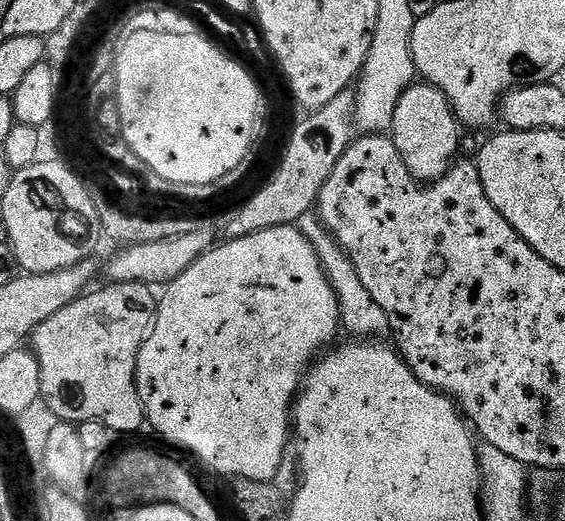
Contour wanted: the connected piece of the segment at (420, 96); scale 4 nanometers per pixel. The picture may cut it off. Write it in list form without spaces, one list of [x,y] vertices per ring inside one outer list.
[[[415,82],[404,94],[400,94],[400,102],[396,102],[396,114],[392,118],[392,139],[396,150],[400,150],[400,158],[404,158],[404,166],[416,179],[423,182],[433,182],[452,167],[454,155],[458,152],[458,131],[460,125],[450,99],[439,88],[425,82]]]

